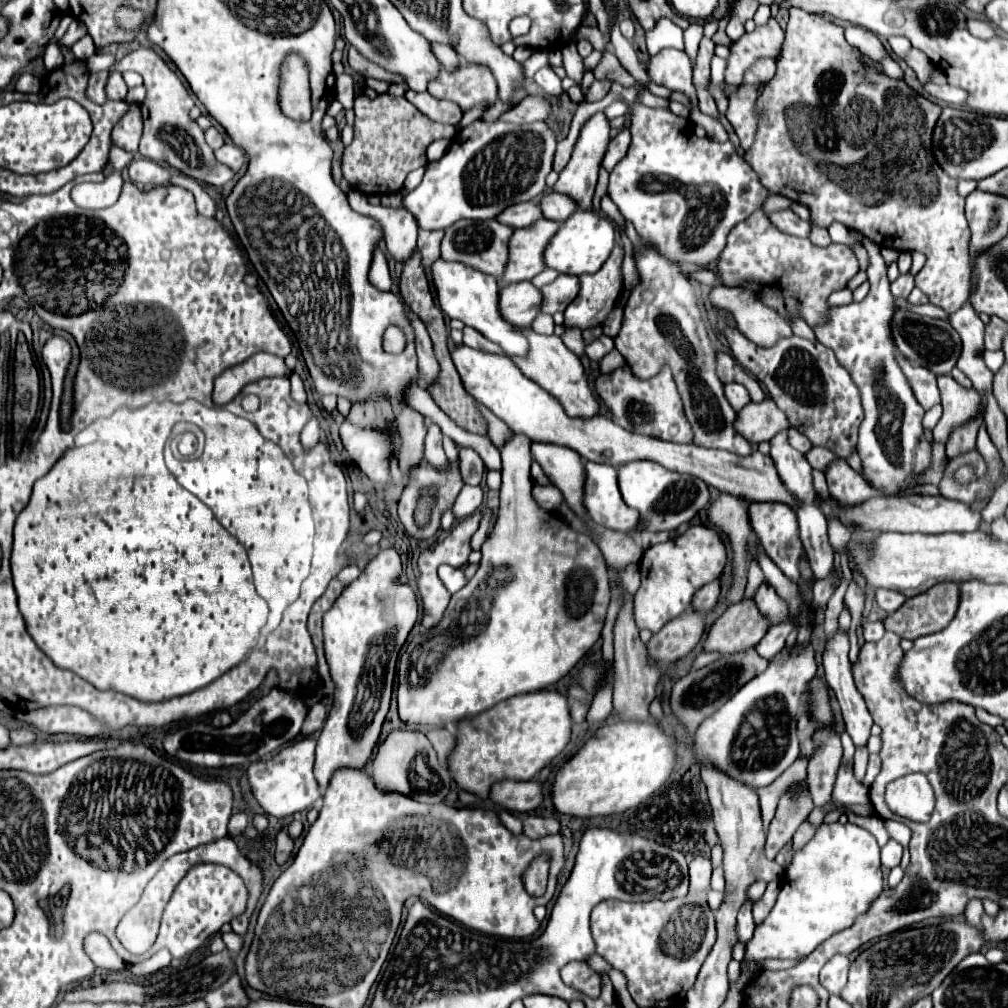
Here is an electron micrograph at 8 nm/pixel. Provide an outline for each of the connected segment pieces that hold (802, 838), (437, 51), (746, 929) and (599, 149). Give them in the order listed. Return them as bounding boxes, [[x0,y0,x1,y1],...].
[[787,820,817,862],[431,42,459,70],[737,902,755,942],[553,112,611,210]]

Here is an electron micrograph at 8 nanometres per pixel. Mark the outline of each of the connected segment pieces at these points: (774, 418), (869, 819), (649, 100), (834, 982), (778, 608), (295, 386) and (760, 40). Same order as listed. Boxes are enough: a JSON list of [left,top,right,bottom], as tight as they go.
[[735,398,789,442],[847,814,889,846],[639,88,669,108],[819,954,849,996],[755,582,787,624],[289,374,307,402],[725,18,785,86]]

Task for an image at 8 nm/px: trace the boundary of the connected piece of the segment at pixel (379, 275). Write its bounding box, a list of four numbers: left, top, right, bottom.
[369,248,393,290]

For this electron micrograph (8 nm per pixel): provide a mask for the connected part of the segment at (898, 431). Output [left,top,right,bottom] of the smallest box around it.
[813,238,931,494]

